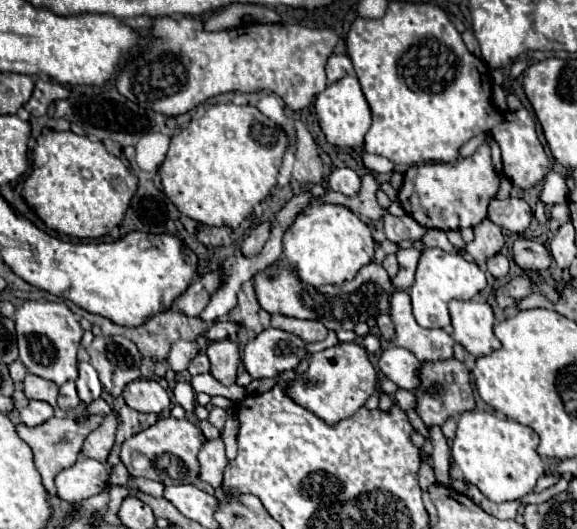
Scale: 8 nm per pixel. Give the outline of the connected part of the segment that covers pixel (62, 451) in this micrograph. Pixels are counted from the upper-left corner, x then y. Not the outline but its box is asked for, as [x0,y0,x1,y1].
[16,415,102,497]

